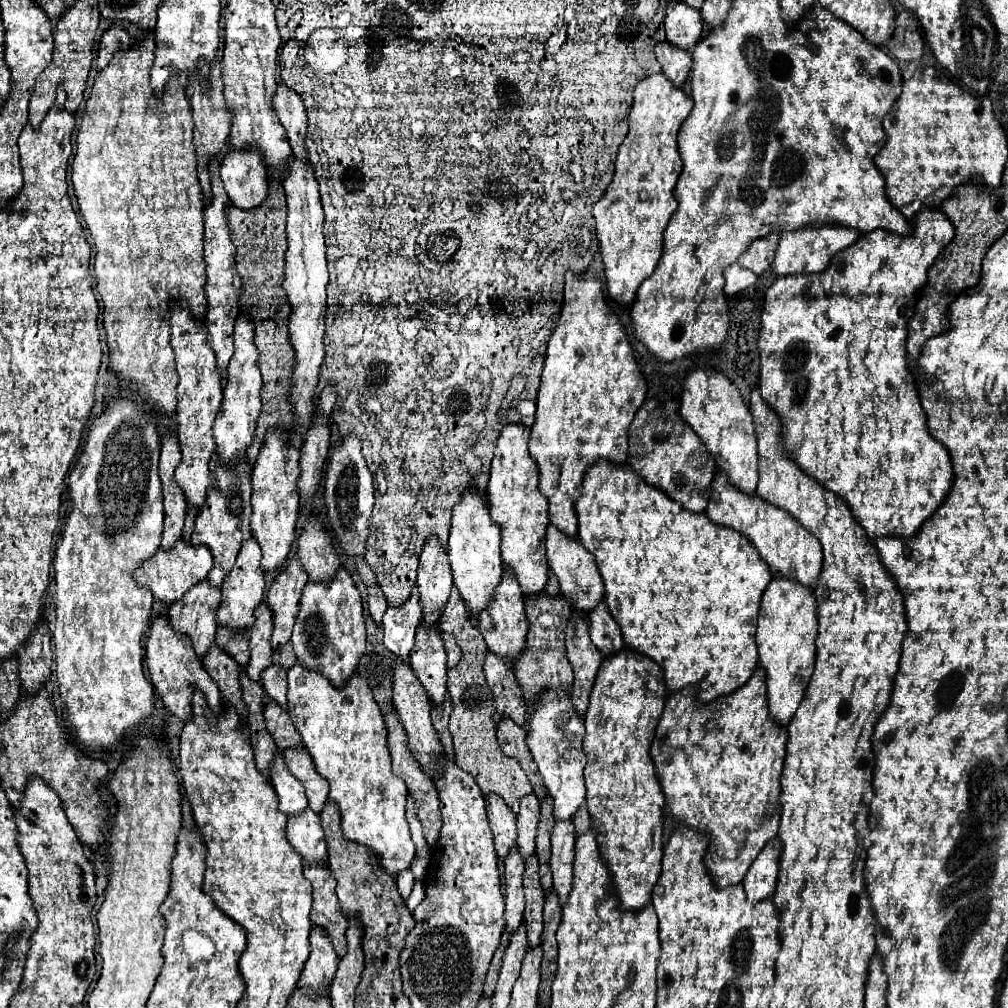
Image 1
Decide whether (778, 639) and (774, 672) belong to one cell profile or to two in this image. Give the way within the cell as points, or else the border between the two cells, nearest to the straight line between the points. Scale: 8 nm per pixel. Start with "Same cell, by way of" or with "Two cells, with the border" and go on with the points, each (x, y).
Same cell, by way of (783, 658)

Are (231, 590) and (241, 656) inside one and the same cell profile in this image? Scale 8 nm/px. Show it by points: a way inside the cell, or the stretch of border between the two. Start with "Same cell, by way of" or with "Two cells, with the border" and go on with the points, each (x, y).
Two cells, with the border (218, 627), (226, 627), (226, 629), (232, 630), (235, 634), (238, 634), (242, 631), (248, 631)

